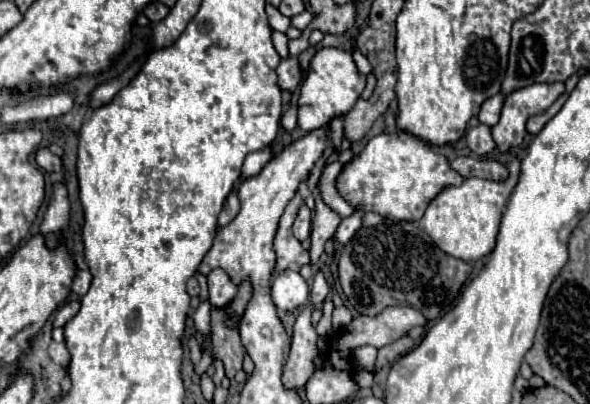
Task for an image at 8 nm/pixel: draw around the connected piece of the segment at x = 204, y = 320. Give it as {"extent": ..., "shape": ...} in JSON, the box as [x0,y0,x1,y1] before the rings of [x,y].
{"extent":[193,299,211,335],"shape":[[[209,299],[201,301],[201,305],[195,309],[193,313],[193,319],[195,319],[195,327],[197,331],[201,331],[203,335],[209,335],[209,309],[211,309],[211,303]]]}

